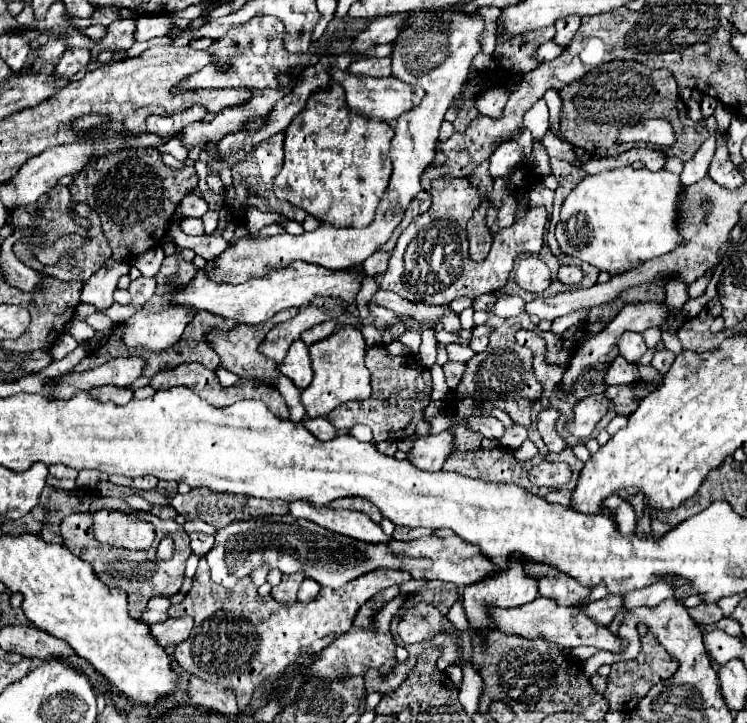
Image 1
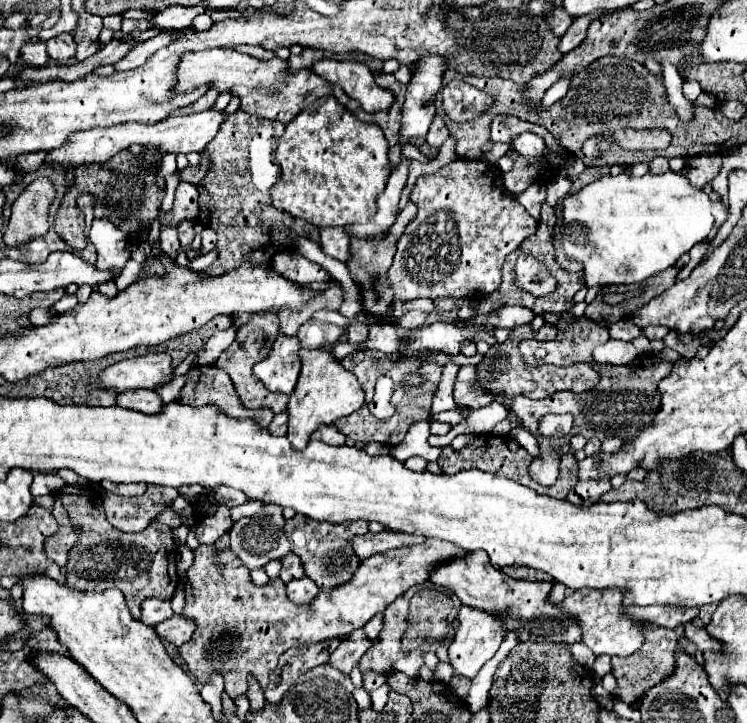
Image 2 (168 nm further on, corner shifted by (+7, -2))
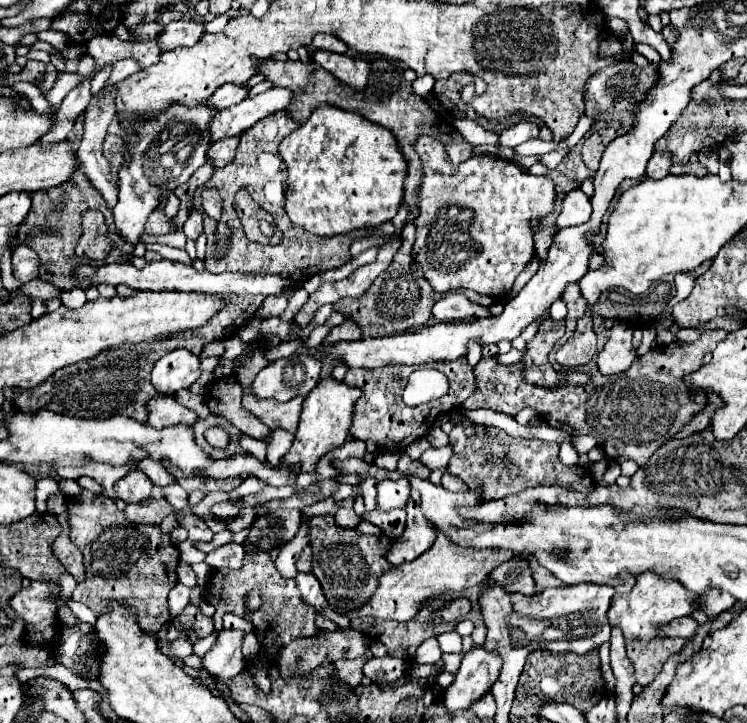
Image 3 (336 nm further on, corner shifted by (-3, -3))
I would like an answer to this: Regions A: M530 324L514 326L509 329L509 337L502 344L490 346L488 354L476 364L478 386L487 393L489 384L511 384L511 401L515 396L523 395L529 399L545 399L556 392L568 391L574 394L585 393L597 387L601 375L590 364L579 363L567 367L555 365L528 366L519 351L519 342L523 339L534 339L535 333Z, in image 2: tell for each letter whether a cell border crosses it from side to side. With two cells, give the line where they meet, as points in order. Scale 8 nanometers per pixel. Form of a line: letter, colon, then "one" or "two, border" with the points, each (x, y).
A: one

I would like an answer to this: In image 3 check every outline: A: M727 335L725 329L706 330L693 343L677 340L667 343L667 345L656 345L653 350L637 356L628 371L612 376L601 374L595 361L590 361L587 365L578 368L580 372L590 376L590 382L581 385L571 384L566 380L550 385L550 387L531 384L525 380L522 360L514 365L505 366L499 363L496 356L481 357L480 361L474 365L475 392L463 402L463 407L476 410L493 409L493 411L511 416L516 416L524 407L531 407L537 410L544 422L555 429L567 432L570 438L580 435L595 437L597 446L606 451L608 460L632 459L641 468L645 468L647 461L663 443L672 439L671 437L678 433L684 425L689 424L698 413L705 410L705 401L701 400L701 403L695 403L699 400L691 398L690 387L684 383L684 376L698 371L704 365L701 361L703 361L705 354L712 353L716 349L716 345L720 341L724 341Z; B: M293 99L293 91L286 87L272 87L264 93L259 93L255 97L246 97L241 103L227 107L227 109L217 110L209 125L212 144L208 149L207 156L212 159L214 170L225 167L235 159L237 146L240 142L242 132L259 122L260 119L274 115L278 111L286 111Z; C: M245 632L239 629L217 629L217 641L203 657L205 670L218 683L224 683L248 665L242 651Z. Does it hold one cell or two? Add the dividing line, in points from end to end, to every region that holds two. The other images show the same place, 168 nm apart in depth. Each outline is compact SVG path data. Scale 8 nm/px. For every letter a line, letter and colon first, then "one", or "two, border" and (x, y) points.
A: one
B: two, border (240, 134), (227, 136), (212, 142)
C: one

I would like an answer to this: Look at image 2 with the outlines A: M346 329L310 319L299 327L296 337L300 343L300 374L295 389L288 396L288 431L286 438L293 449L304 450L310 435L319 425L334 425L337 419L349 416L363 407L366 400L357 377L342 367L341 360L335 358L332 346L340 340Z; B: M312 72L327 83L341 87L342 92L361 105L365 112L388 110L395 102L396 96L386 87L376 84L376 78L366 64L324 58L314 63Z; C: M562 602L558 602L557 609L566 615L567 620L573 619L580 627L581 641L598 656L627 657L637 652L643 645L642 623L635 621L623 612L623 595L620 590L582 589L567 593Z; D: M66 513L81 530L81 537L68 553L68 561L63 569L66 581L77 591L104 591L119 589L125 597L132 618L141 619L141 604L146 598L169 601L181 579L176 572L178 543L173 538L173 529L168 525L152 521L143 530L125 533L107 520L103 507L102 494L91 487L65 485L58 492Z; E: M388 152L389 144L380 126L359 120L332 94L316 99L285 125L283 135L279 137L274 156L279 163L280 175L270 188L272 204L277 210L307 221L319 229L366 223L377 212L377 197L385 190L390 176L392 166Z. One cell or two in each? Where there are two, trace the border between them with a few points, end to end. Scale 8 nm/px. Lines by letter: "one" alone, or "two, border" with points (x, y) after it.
A: two, border (300, 348), (323, 347), (330, 349)
B: one
C: one
D: one
E: one

